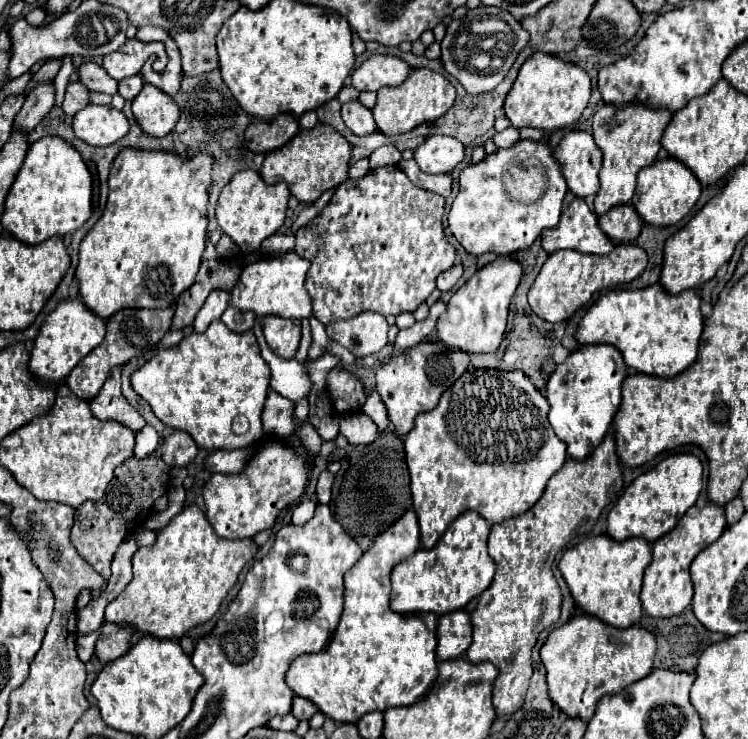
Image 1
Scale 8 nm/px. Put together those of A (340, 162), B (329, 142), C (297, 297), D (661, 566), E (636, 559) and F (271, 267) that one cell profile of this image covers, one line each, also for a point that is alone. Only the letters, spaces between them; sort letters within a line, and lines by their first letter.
A B
C F
D
E

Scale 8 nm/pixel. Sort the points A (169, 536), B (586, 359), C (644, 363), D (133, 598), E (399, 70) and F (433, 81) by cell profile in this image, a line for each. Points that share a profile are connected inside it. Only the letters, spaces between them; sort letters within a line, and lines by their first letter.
A D
B
C
E
F

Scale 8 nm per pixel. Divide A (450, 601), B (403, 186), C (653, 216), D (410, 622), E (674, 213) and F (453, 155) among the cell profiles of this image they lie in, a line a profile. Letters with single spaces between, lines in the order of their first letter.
A
B
C E
D
F

